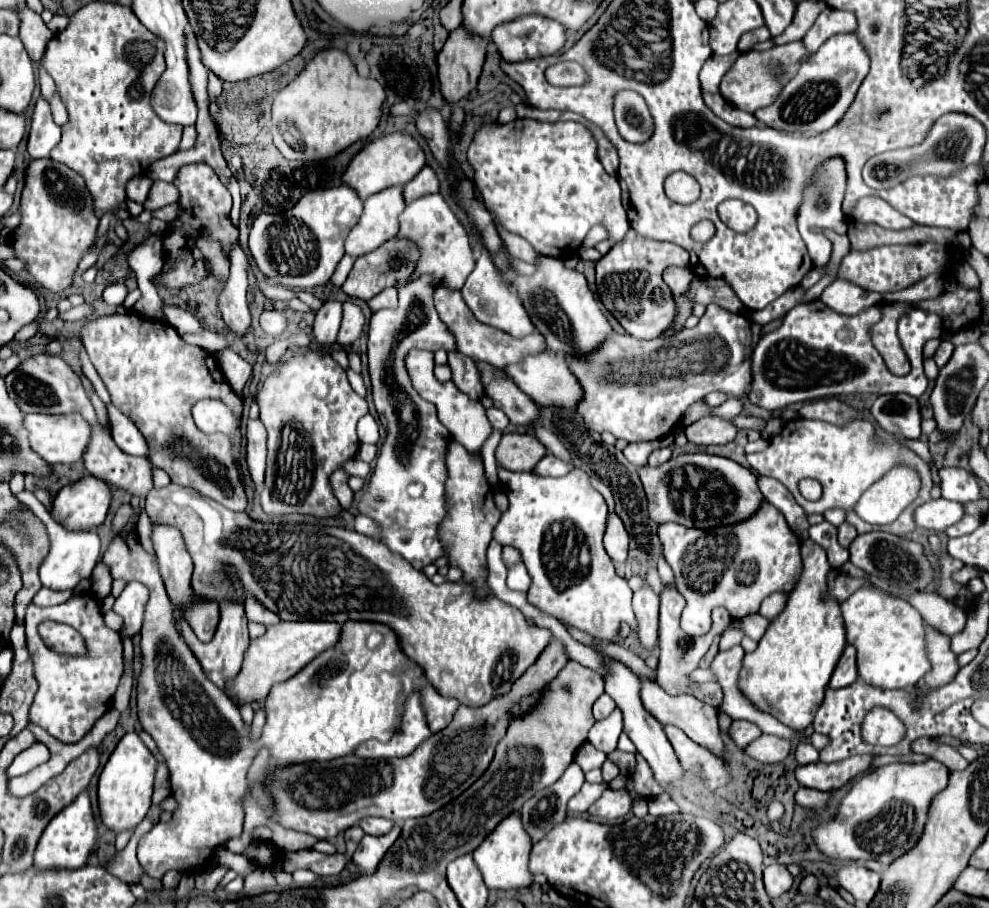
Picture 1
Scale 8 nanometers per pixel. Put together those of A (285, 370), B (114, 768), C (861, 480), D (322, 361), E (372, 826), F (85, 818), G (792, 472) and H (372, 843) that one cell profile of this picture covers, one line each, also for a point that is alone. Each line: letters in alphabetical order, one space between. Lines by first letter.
A D
B
C G
E
F
H

